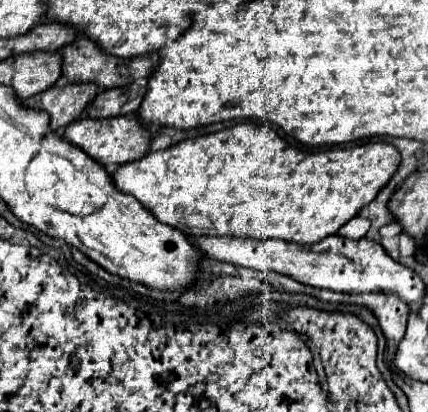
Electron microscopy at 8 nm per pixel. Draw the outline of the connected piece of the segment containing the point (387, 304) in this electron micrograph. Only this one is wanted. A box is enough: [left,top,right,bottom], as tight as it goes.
[349,294,409,362]

